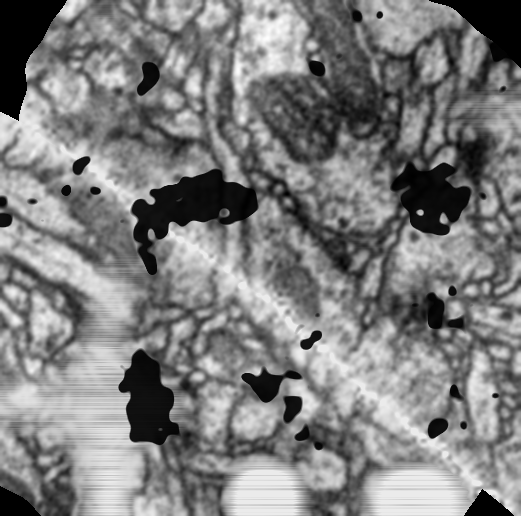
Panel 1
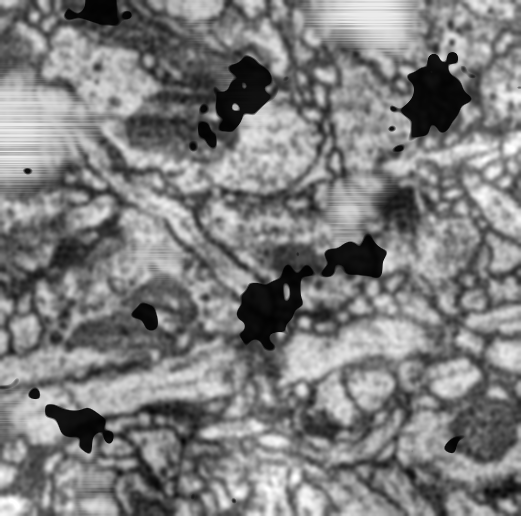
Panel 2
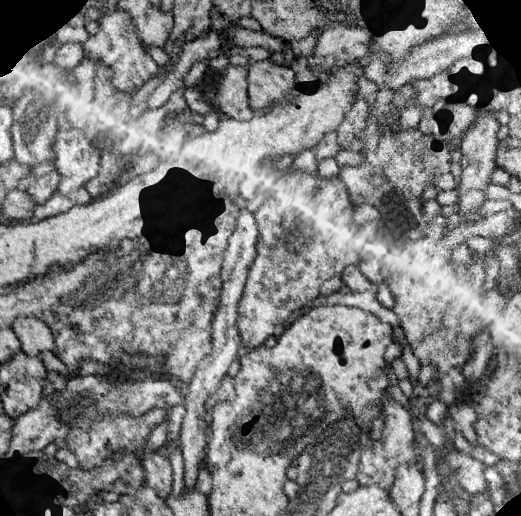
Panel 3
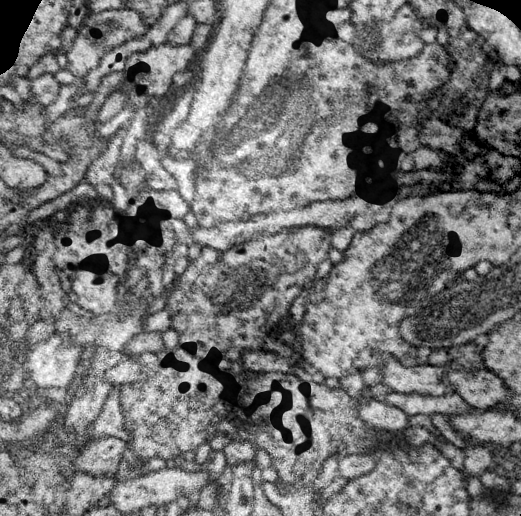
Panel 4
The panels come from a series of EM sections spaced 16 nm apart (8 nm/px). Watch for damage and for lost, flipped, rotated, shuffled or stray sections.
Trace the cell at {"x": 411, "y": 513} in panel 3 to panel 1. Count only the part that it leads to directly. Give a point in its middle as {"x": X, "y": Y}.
{"x": 431, "y": 64}

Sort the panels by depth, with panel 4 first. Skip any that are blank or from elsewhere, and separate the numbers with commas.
4, 1, 2, 3

